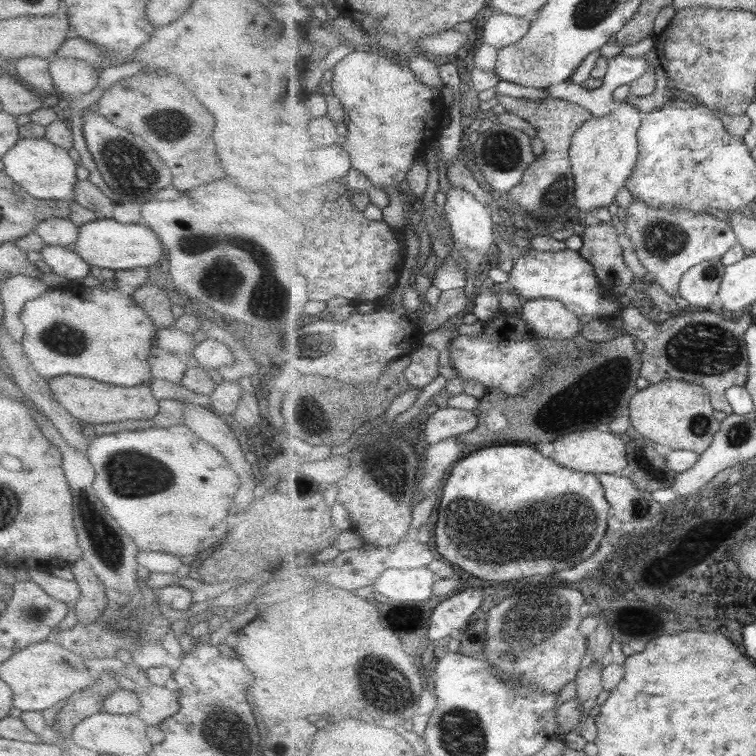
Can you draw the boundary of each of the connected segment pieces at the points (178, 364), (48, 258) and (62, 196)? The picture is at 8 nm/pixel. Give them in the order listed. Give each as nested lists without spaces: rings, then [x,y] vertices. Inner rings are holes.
[[[154,340],[148,353],[148,364],[152,370],[152,380],[181,384],[188,362],[174,353],[168,353],[160,345],[156,345],[156,340]]]
[[[46,245],[40,251],[51,270],[68,280],[90,275],[90,265],[70,247]]]
[[[46,138],[20,139],[4,156],[4,173],[16,184],[20,185],[34,198],[74,201],[74,186],[77,162],[69,152],[61,146],[52,144]]]

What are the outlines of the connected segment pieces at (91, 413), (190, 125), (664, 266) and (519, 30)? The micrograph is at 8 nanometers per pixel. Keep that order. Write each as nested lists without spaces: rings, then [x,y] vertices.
[[[66,374],[47,380],[52,396],[60,405],[79,421],[86,420],[90,425],[118,422],[128,418],[154,418],[158,414],[158,400],[154,398],[148,384],[136,386],[116,386],[98,382],[93,378]]]
[[[153,70],[140,72],[104,90],[97,104],[100,115],[143,138],[161,156],[171,171],[172,186],[177,190],[188,191],[227,177],[212,140],[216,118],[196,100],[192,92],[188,92],[178,78],[156,76]]]
[[[633,196],[627,215],[621,217],[624,239],[634,245],[650,277],[682,303],[681,282],[684,275],[703,262],[722,259],[740,242],[735,227],[712,214],[694,213],[688,209],[660,209],[636,196]]]
[[[490,10],[480,21],[484,32],[481,43],[502,51],[521,42],[532,29],[534,16],[517,17]]]

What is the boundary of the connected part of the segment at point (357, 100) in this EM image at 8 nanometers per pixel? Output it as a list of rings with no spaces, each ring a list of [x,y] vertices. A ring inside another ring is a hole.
[[[347,49],[347,58],[342,60],[334,73],[335,96],[346,106],[346,122],[349,134],[344,144],[352,155],[353,168],[366,174],[375,188],[395,188],[409,180],[409,173],[416,164],[416,156],[441,140],[443,122],[447,109],[443,104],[443,92],[419,81],[410,66],[397,64],[384,55],[365,50]]]

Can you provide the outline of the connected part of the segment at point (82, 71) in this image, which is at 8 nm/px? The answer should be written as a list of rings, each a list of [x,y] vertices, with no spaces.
[[[76,58],[51,59],[49,72],[60,94],[74,99],[91,92],[98,84],[96,68]]]

